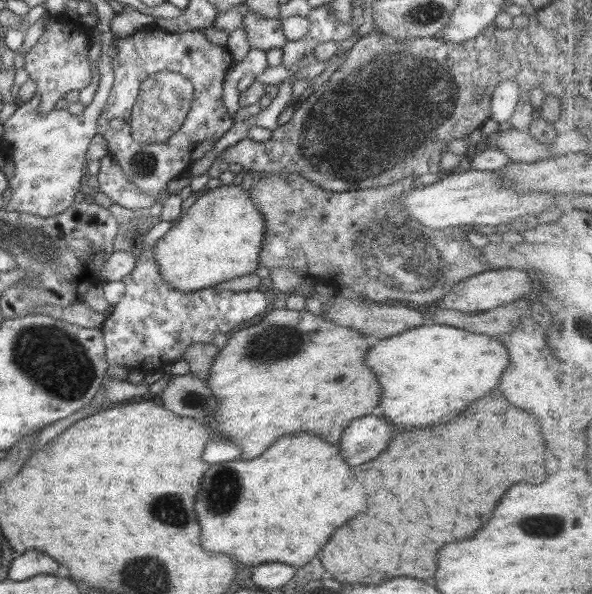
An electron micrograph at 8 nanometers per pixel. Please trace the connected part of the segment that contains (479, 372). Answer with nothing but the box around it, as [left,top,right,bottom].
[365,325,507,426]

